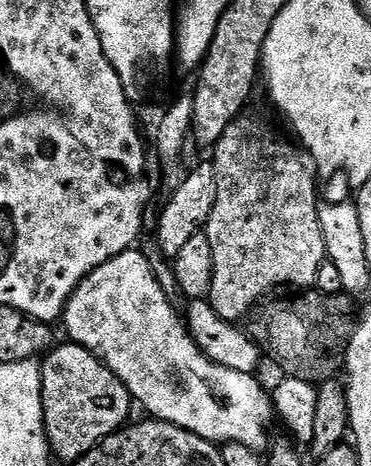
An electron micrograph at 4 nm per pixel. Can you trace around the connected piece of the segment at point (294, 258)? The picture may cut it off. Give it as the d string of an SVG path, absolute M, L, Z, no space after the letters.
M243 113L234 119L232 125L228 125L228 129L224 129L224 137L220 137L220 141L212 148L212 155L214 155L212 162L216 169L216 205L204 228L208 241L212 241L212 265L214 266L212 289L208 298L212 309L216 309L216 313L220 313L220 317L224 317L229 323L238 323L241 320L241 315L248 314L253 309L254 302L261 295L268 294L273 287L313 288L318 282L320 265L326 260L324 233L320 229L320 217L318 216L320 198L318 199L318 183L314 180L314 171L316 172L314 158L306 154L305 150L293 138L287 137L285 139L268 120L257 119L256 116L250 114Z

